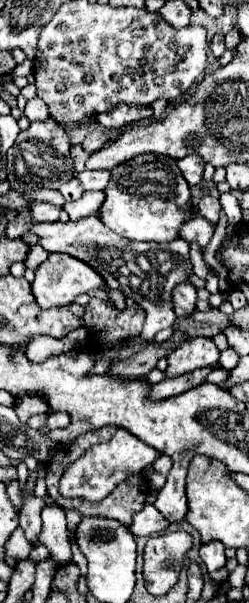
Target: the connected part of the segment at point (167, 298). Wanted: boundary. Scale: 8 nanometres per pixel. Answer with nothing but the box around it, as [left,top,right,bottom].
[32,216,192,342]

